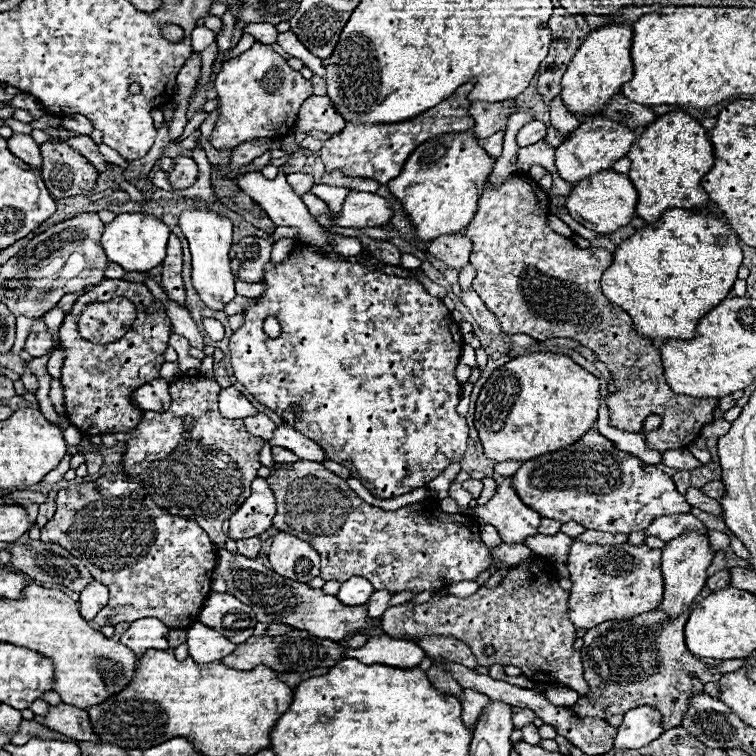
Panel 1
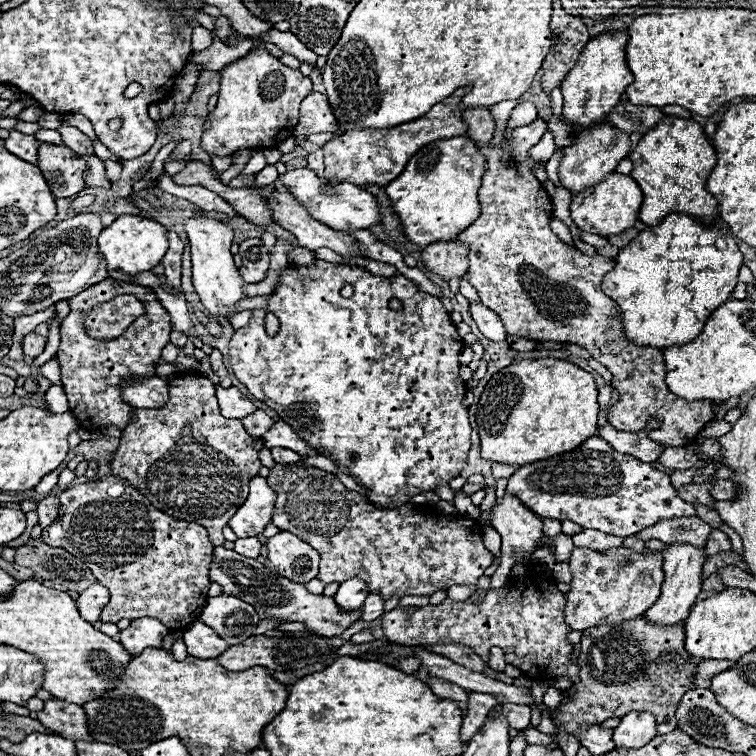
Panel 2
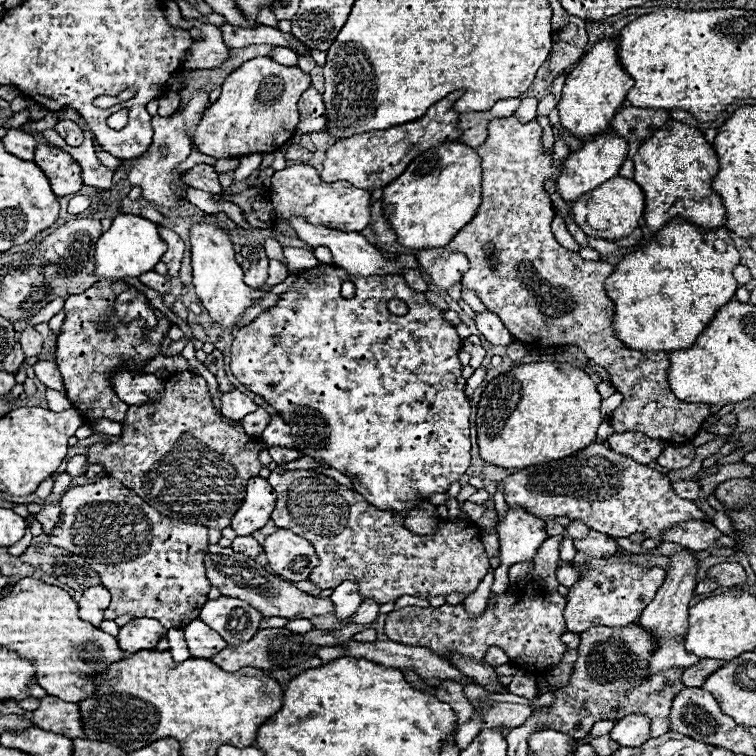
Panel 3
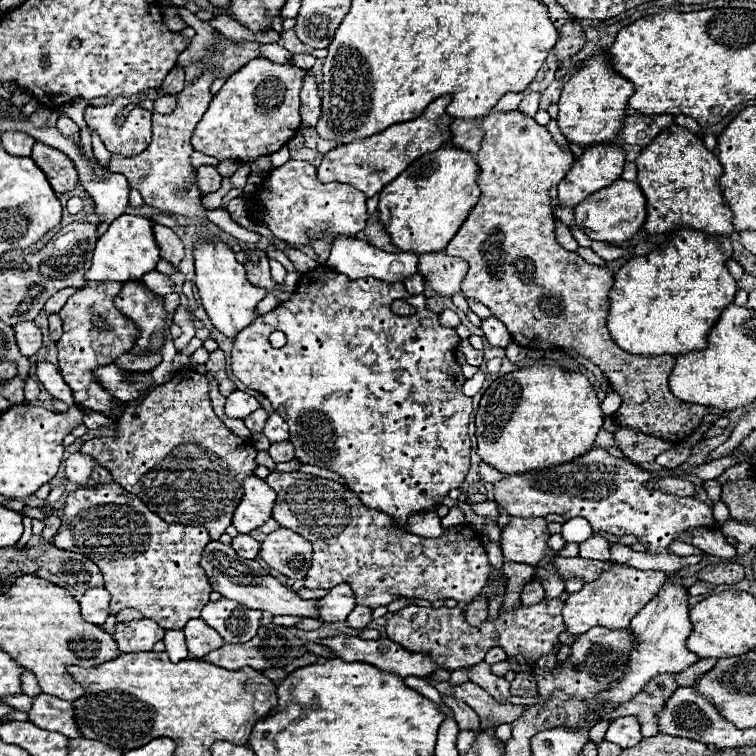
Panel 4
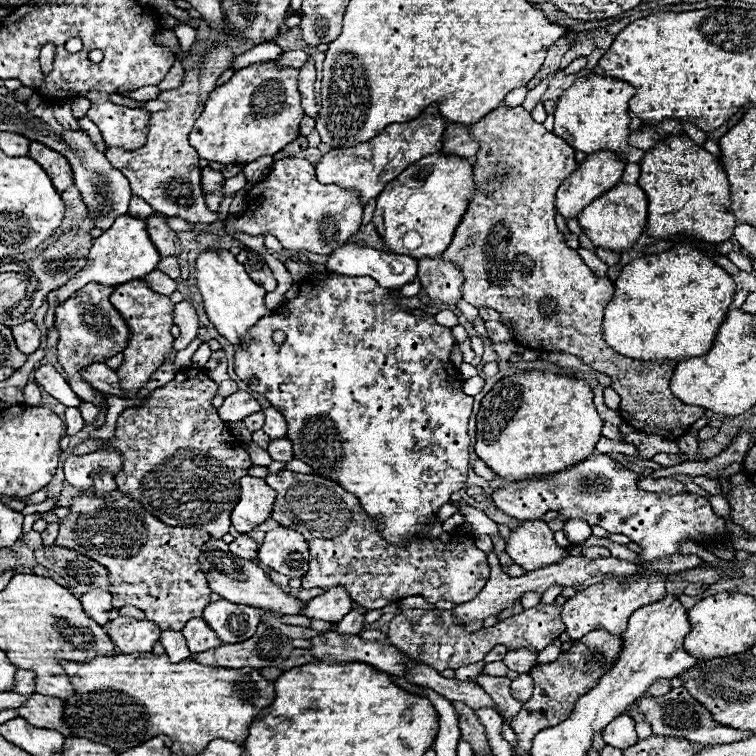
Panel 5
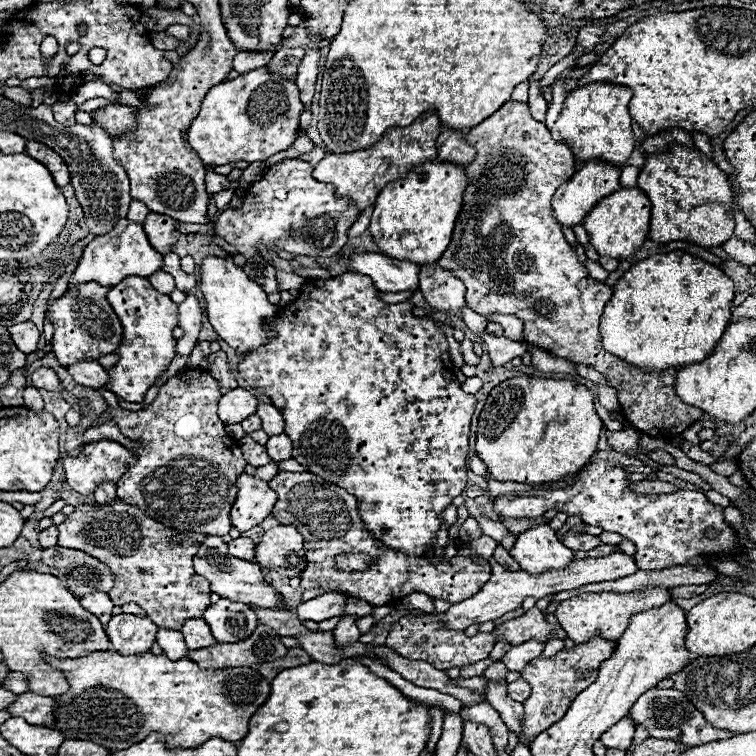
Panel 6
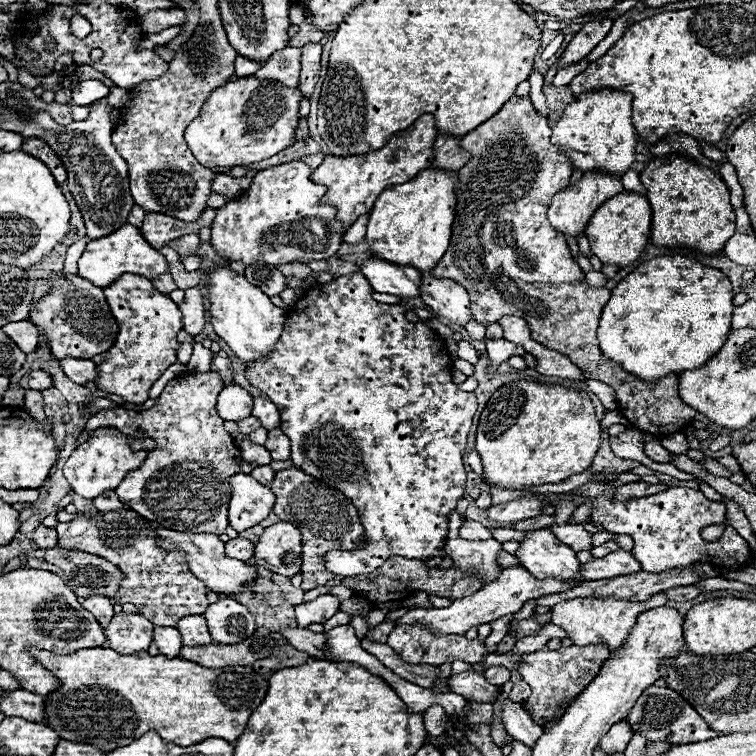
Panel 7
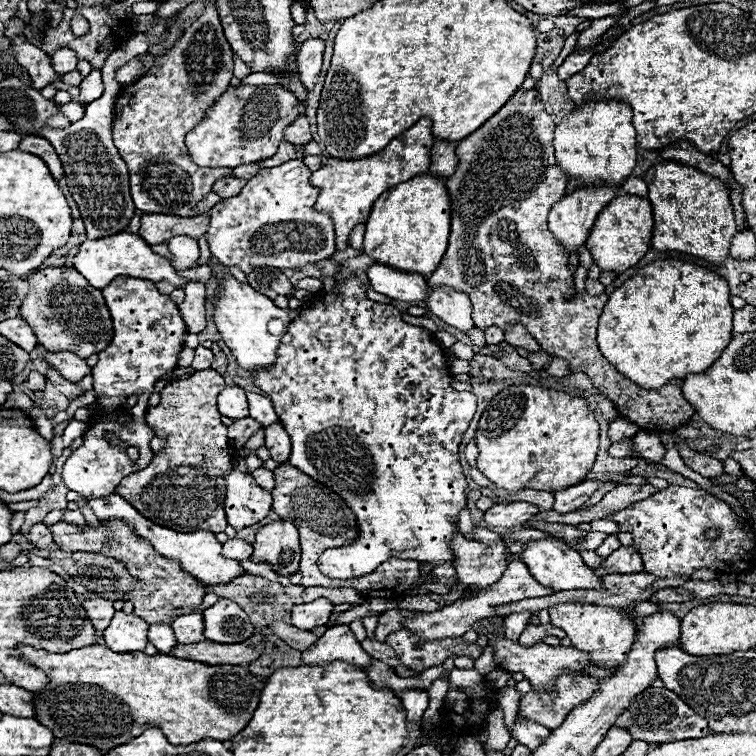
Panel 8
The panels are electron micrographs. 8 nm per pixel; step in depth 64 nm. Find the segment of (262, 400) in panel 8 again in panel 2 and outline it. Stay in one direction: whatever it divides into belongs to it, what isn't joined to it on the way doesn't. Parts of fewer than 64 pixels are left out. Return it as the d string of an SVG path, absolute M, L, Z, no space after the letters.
M278 420L274 424L274 428L270 428L266 434L264 434L264 444L268 448L274 448L274 446L280 446L280 448L288 448L288 450L294 450L298 452L302 458L308 458L308 456L318 456L316 448L312 448L304 438L300 438L288 424L284 424L282 420Z

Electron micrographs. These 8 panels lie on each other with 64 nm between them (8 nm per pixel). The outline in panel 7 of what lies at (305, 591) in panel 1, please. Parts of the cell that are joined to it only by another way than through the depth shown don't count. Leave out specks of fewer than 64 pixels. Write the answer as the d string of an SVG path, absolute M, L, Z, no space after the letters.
M156 528L156 532L160 534L158 544L164 550L184 550L186 552L186 560L190 564L192 574L196 578L204 580L208 584L208 588L216 594L232 596L232 594L240 592L240 588L244 588L248 584L248 580L252 582L258 578L258 572L252 564L226 556L226 552L224 552L226 544L216 534L192 534L192 532L176 532L176 530L168 530L168 528Z

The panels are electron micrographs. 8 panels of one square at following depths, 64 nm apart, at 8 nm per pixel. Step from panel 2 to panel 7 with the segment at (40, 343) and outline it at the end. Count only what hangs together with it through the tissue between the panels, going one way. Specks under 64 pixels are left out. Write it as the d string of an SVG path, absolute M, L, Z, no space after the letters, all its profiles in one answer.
M20 320L20 322L10 322L2 326L2 330L16 342L16 346L22 352L34 352L38 346L38 330L30 320Z

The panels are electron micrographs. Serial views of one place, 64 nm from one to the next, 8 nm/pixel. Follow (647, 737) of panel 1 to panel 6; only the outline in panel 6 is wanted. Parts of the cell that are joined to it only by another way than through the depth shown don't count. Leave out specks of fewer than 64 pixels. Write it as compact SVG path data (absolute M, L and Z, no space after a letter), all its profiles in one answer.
M628 716L618 720L600 736L606 748L616 748L616 750L626 750L632 744L632 738L634 738L634 722Z

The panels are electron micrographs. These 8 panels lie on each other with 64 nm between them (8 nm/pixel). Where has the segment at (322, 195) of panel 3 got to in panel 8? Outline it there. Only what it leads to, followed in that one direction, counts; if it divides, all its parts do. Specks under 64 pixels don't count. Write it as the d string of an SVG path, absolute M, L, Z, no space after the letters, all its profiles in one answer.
M290 160L274 168L262 168L252 180L248 180L248 184L238 196L222 198L222 202L210 210L212 220L206 232L210 252L218 258L218 262L224 266L240 266L248 274L254 266L274 266L284 270L330 258L336 252L336 234L332 228L332 218L326 212L314 210L320 188L312 186L308 180L310 168L304 166L302 160Z

